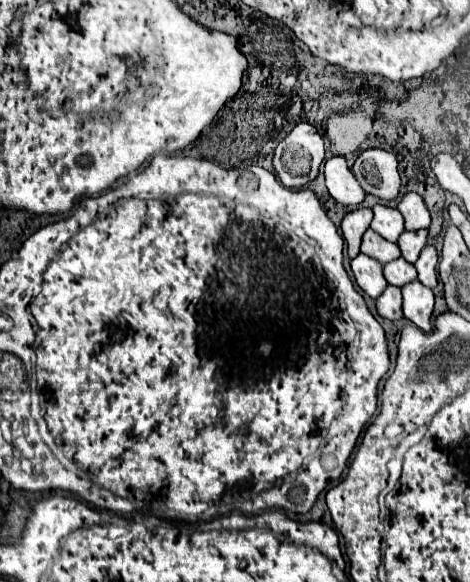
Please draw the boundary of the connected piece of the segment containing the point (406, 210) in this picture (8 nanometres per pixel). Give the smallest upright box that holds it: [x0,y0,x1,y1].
[397,192,431,230]

